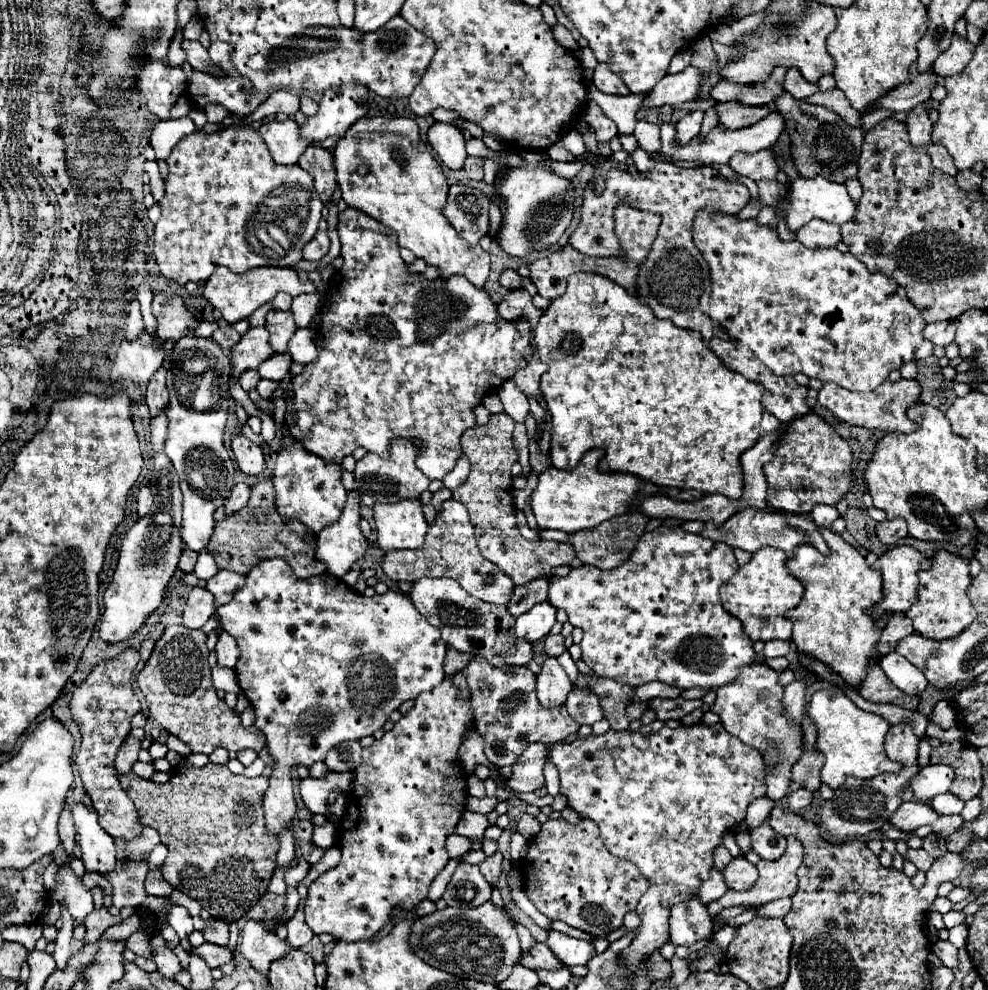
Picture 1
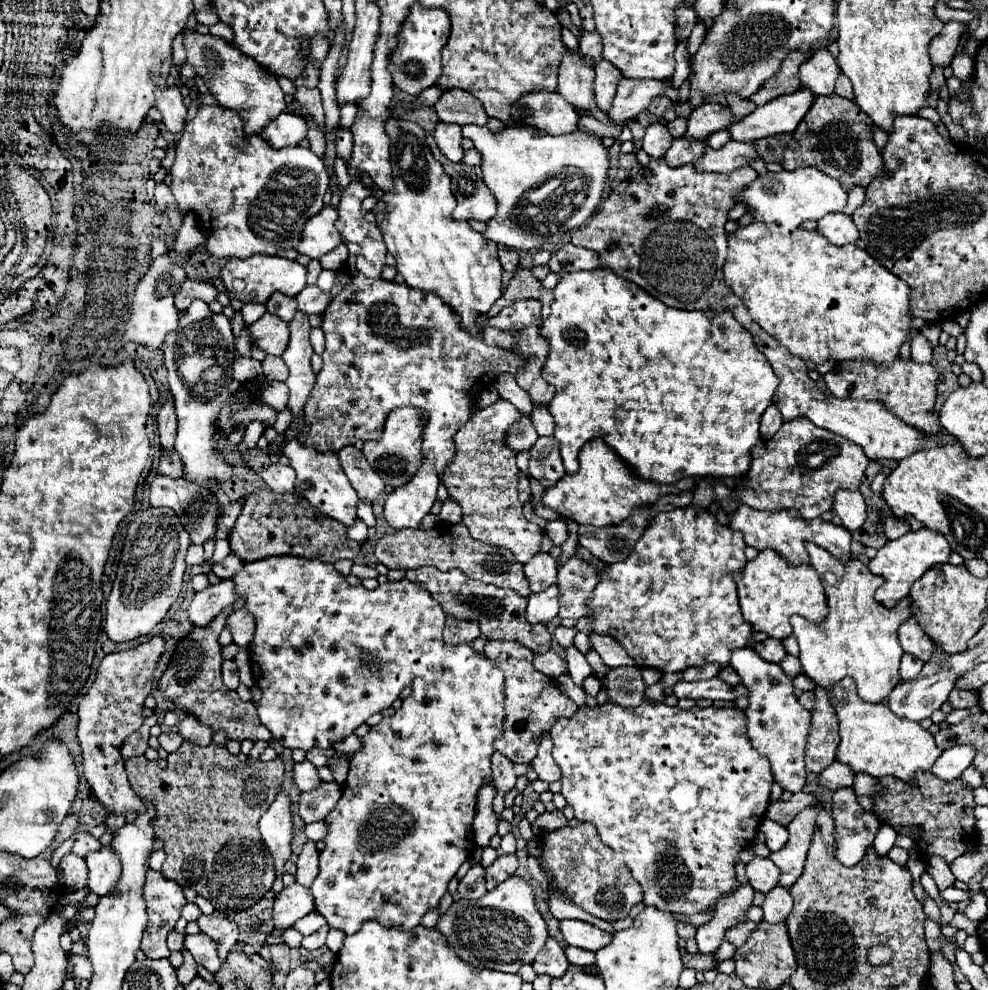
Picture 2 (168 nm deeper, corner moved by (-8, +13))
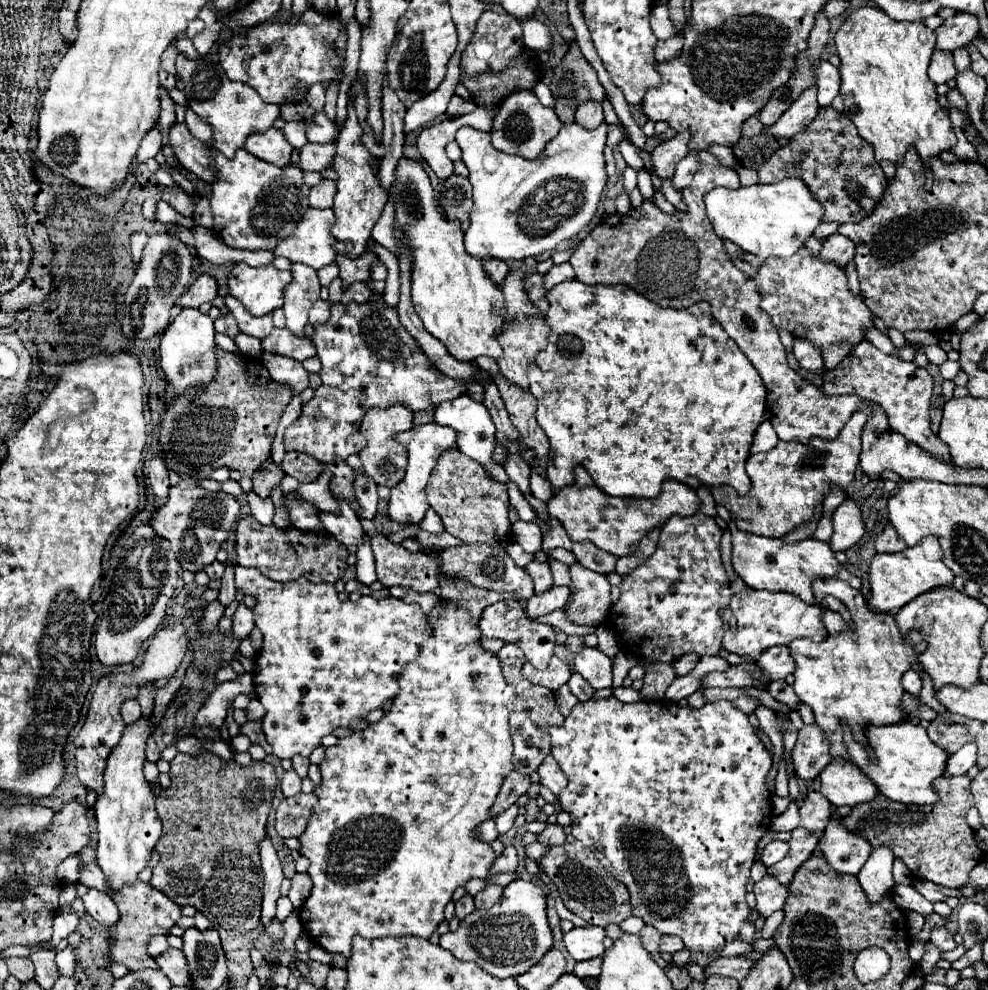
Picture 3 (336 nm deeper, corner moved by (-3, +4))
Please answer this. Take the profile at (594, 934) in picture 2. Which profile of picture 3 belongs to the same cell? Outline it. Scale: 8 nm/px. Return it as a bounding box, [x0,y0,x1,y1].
[564,927,606,961]

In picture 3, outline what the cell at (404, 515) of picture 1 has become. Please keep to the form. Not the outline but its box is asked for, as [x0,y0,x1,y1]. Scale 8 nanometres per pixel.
[386,425,456,525]

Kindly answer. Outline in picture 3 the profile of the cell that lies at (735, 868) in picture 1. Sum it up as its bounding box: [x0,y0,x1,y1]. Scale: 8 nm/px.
[754,875,788,917]

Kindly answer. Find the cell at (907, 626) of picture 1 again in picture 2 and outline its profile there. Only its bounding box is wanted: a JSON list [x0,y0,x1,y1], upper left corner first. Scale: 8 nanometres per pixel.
[899,616,935,662]

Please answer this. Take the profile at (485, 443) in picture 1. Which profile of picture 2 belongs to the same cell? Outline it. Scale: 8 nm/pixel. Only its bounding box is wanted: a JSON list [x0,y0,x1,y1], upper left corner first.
[439,400,543,562]

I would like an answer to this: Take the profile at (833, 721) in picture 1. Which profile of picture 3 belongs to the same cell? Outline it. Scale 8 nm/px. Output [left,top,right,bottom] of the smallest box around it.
[842,721,946,805]

